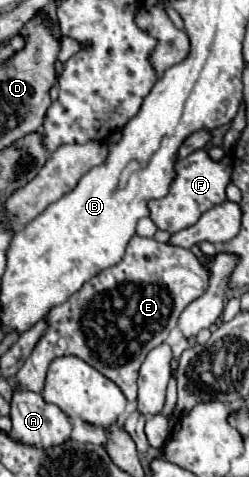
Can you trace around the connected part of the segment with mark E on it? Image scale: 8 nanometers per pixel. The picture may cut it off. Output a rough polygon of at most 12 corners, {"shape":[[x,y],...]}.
{"shape":[[132,236],[46,314],[16,388],[42,392],[56,342],[136,406],[142,358],[206,292],[190,250]]}

